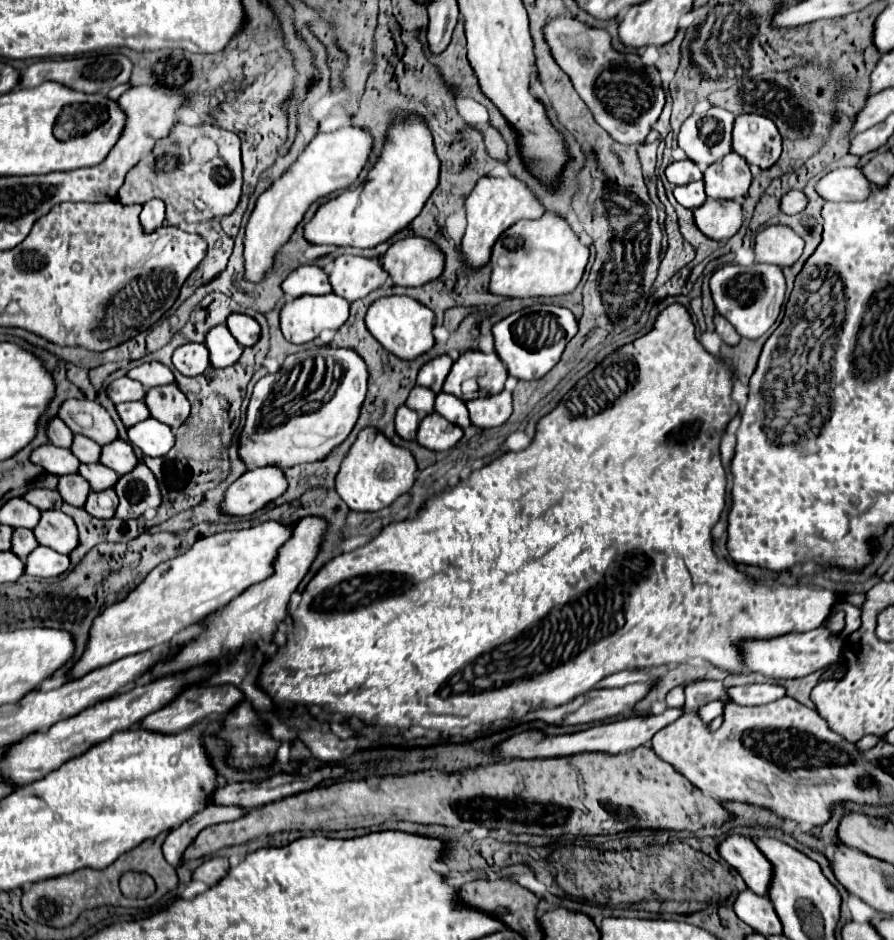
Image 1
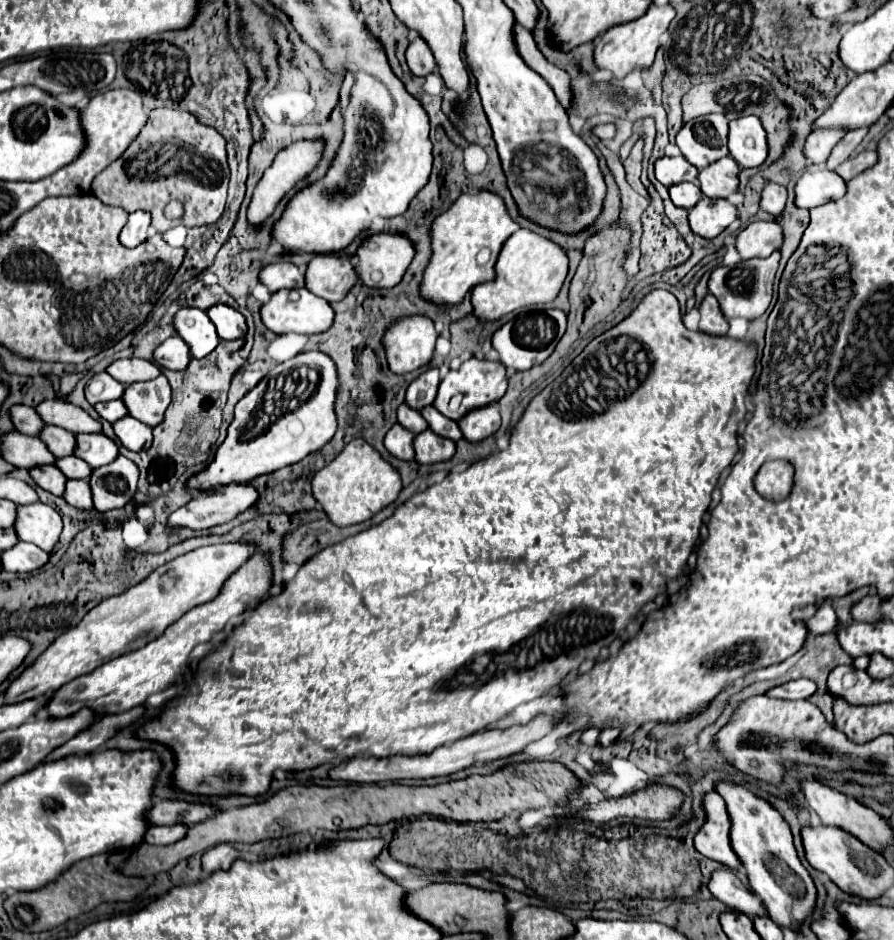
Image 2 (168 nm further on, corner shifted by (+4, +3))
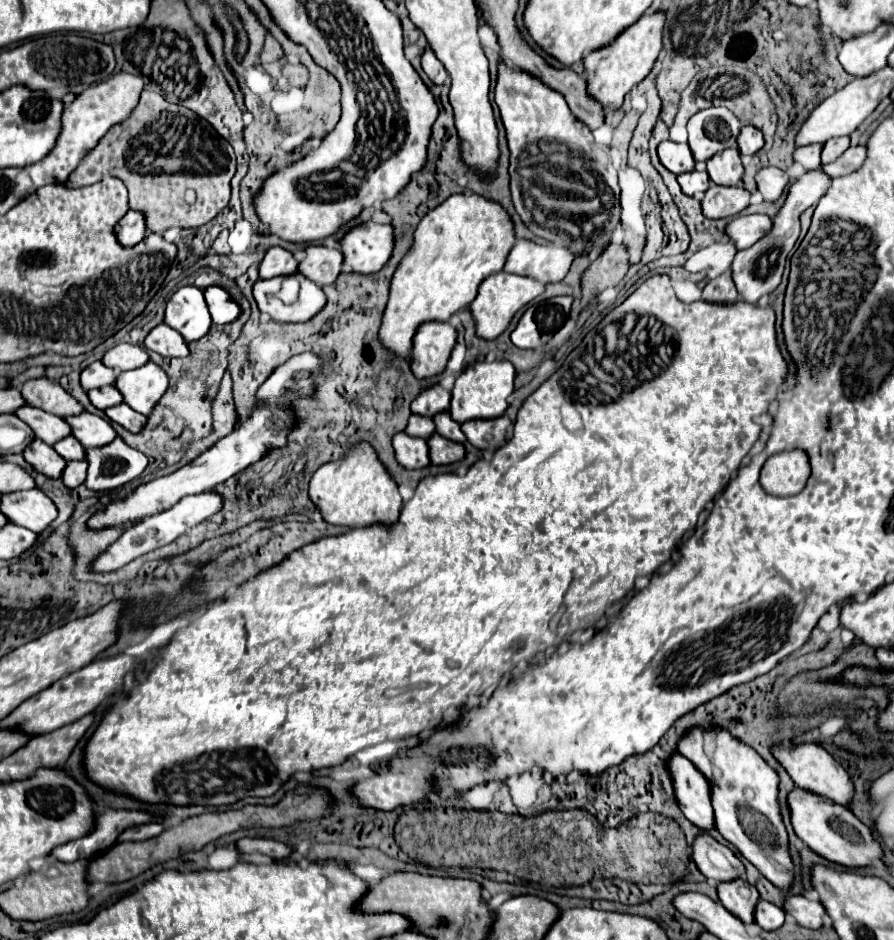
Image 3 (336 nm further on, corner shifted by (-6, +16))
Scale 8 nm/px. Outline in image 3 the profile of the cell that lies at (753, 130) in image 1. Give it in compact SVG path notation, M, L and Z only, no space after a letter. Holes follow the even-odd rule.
M742 126L740 130L740 136L738 136L738 148L740 148L740 154L756 154L758 150L762 150L764 146L764 136L758 128L752 128L752 126Z

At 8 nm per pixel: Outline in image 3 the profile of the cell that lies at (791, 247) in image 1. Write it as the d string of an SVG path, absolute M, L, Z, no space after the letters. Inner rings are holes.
M750 214L750 216L734 218L728 224L726 234L732 238L736 248L742 250L742 248L748 248L748 246L756 244L760 238L764 238L766 232L770 232L770 228L772 228L772 218L770 216Z

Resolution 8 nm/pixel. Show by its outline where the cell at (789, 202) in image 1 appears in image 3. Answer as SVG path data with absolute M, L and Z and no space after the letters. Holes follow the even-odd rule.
M774 166L762 168L758 172L758 176L756 176L756 184L758 184L758 190L762 192L764 200L774 202L774 200L778 200L782 196L782 192L784 192L784 188L788 184L788 174L784 170L780 170L780 168L774 168Z

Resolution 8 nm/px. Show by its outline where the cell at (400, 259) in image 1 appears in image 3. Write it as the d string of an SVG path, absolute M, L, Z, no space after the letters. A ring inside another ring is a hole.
M366 222L352 228L342 238L344 266L358 274L380 272L394 252L394 228L390 224Z

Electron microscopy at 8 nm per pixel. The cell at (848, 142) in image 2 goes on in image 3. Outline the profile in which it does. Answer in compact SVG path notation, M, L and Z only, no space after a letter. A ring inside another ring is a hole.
M840 136L840 138L828 140L822 150L822 164L834 162L838 156L842 156L848 150L848 146L850 146L850 136Z

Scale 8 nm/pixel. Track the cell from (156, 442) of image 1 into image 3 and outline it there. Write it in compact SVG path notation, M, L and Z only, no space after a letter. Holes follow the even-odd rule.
M118 404L106 410L106 416L118 424L122 424L124 428L128 428L130 432L140 432L140 428L144 428L144 420L148 420L144 414L132 410L128 404Z

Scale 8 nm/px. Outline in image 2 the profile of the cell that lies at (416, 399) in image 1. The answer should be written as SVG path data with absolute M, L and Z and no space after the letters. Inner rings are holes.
M402 403L402 405L398 407L398 423L400 423L404 429L412 431L414 435L418 435L418 433L422 433L422 431L428 429L428 425L426 425L426 421L420 417L420 413L414 413L414 409L406 407L406 403Z

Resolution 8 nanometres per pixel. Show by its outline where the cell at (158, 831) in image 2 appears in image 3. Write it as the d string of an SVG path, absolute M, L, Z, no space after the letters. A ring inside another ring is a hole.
M152 822L152 824L140 824L140 826L132 826L132 828L126 828L118 842L124 842L124 840L146 840L146 838L154 838L158 836L160 832L164 832L164 824L158 824L158 822Z

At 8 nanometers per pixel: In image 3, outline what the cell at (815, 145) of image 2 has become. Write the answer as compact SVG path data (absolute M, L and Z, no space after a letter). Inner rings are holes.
M808 144L804 148L798 148L794 152L794 160L800 162L806 170L818 168L820 166L820 152L822 152L824 144Z

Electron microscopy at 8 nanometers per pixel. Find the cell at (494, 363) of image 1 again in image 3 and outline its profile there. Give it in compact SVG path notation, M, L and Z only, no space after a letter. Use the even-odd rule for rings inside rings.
M494 360L494 362L474 362L472 366L466 366L464 372L456 378L454 388L450 392L450 414L456 422L466 422L474 418L496 418L500 416L508 402L506 398L512 394L514 388L514 376L516 370L508 360Z

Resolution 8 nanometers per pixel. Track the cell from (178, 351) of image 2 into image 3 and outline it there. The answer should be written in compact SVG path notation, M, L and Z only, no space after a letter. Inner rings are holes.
M158 324L144 342L146 350L154 350L160 356L168 356L168 358L182 358L188 356L188 342L184 342L184 338L180 336L180 332L176 332L174 328L168 328L166 324Z

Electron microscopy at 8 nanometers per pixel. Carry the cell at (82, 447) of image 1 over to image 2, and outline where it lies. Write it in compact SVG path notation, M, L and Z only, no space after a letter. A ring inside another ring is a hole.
M44 425L38 433L38 439L42 439L42 443L48 447L50 453L54 453L54 457L72 455L74 451L74 435L62 427Z

